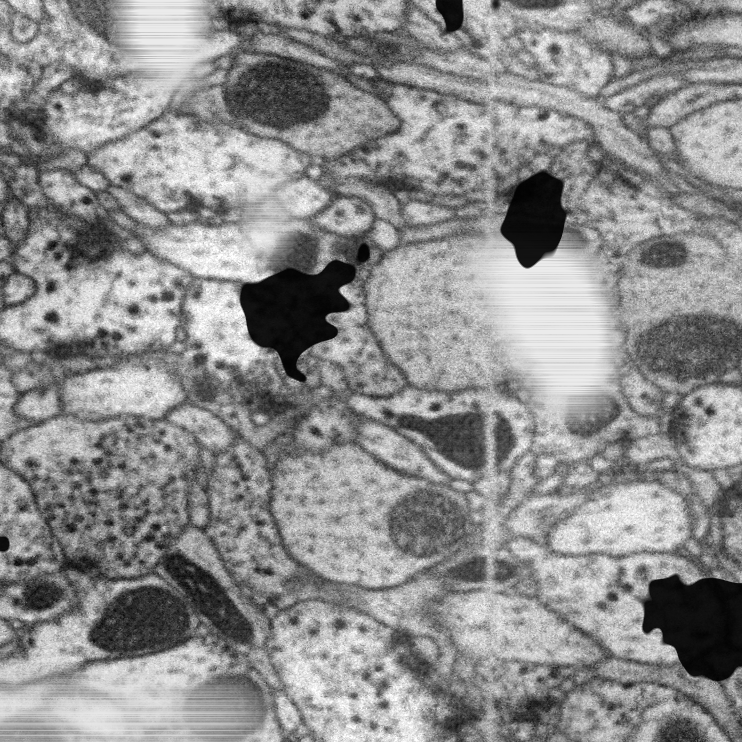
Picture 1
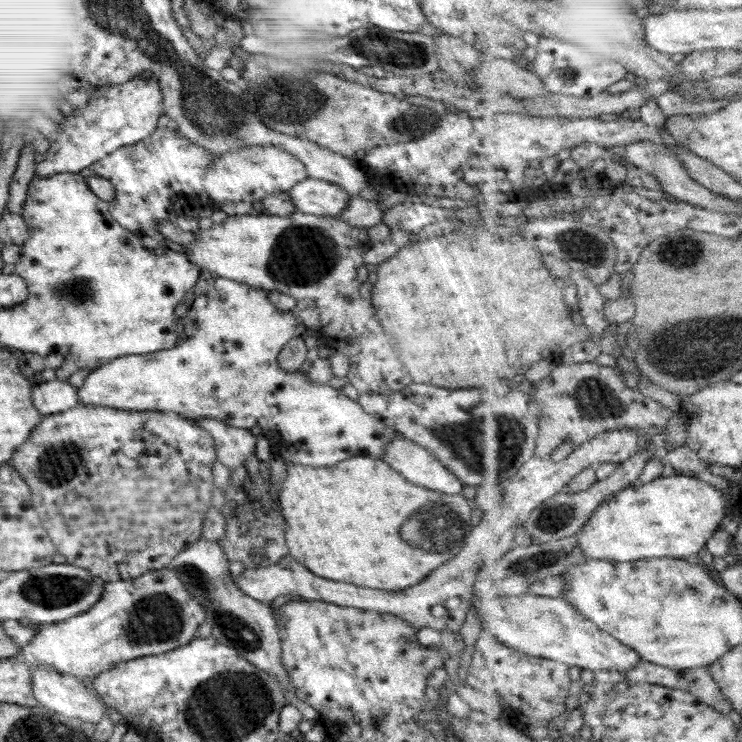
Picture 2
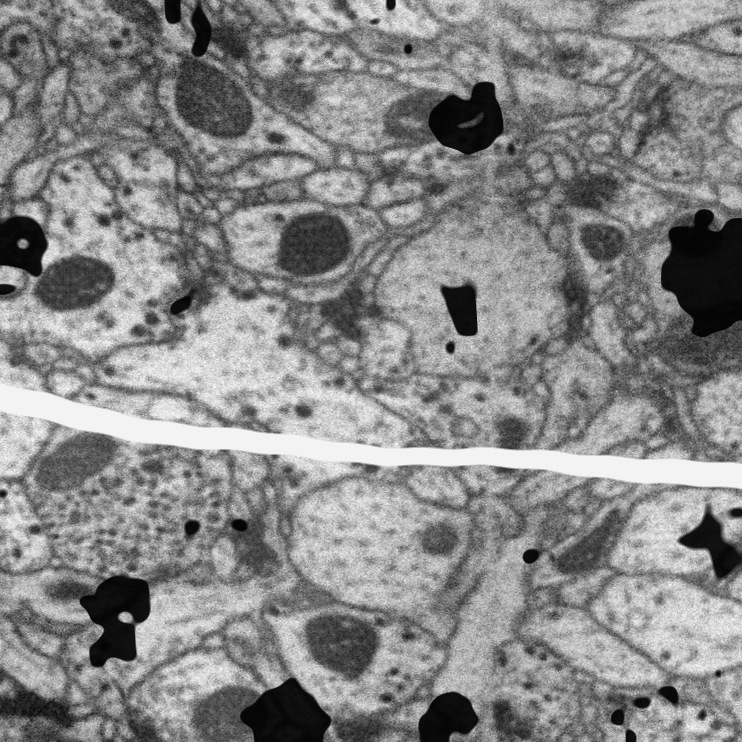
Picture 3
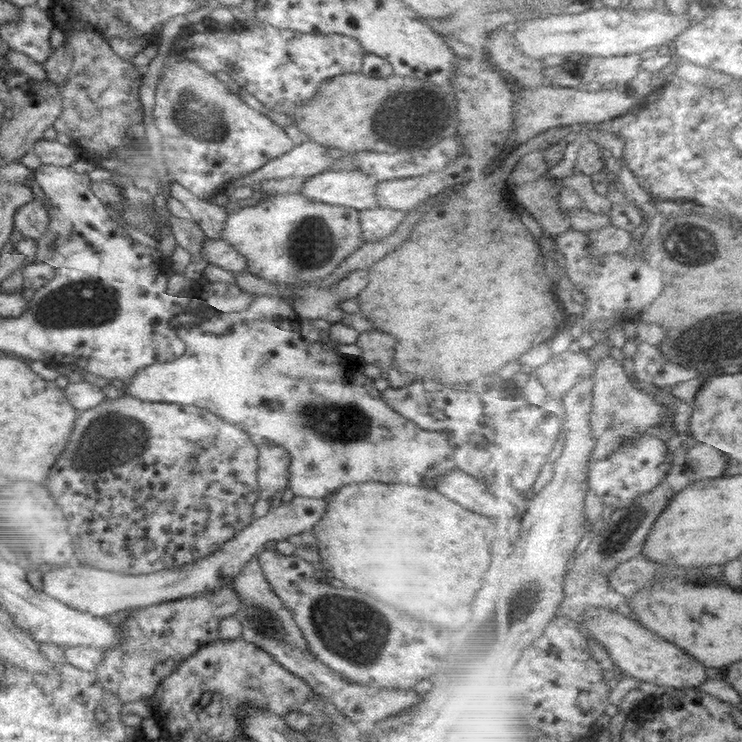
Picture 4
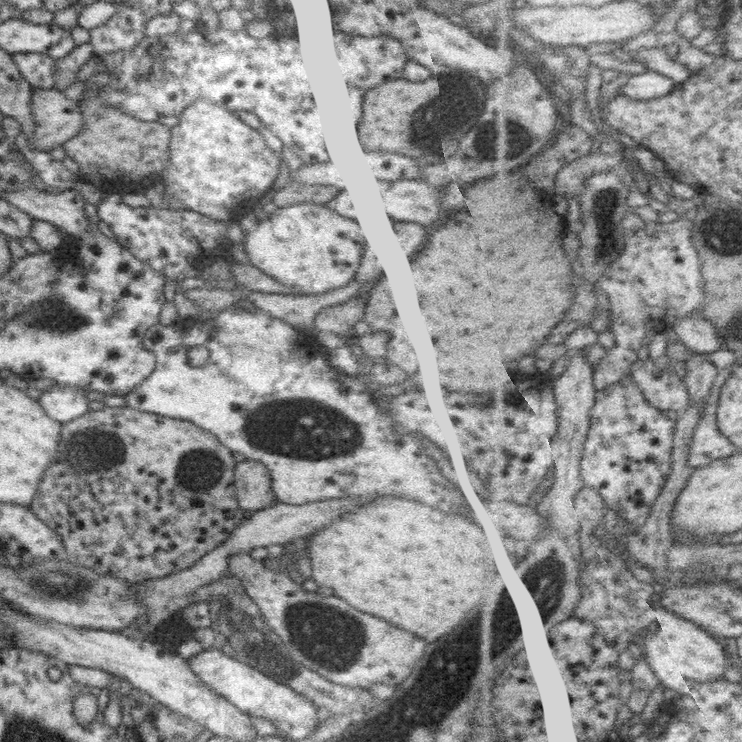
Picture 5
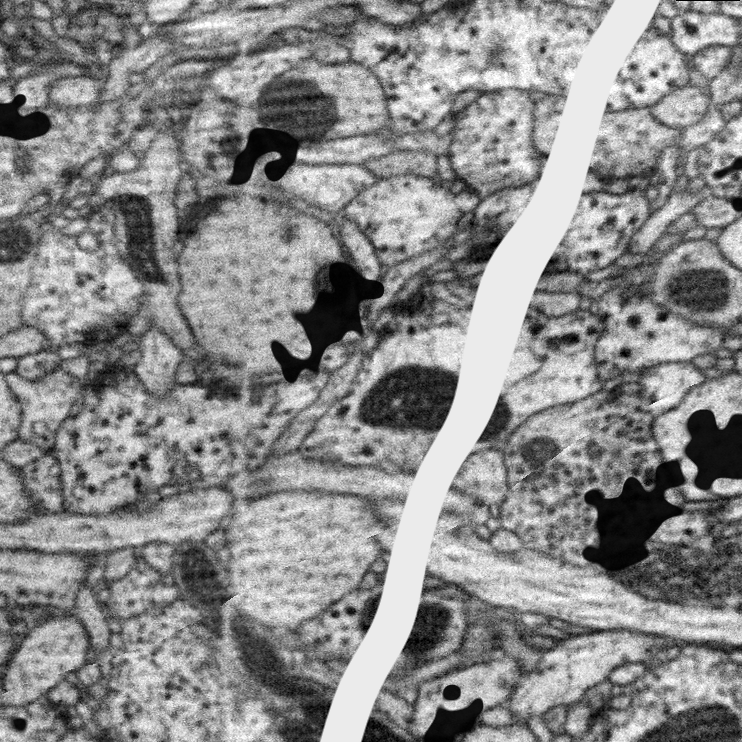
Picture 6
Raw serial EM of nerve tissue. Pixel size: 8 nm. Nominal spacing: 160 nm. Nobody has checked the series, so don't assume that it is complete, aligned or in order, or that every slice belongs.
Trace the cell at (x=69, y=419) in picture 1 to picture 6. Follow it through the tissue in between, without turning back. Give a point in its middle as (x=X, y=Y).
(x=584, y=484)

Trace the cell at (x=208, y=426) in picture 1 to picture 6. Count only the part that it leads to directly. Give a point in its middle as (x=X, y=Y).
(x=484, y=476)

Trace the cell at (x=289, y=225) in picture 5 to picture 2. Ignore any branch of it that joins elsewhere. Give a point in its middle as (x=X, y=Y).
(x=314, y=259)

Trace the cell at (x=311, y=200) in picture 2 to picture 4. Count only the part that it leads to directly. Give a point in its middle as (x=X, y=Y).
(x=355, y=190)

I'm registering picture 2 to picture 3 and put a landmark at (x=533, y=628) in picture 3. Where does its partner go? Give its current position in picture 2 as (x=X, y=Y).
(x=534, y=621)

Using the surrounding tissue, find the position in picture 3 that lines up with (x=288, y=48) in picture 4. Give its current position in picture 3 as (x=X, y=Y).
(x=301, y=44)

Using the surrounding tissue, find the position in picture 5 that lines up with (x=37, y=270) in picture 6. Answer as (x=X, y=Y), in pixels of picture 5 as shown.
(x=709, y=264)

